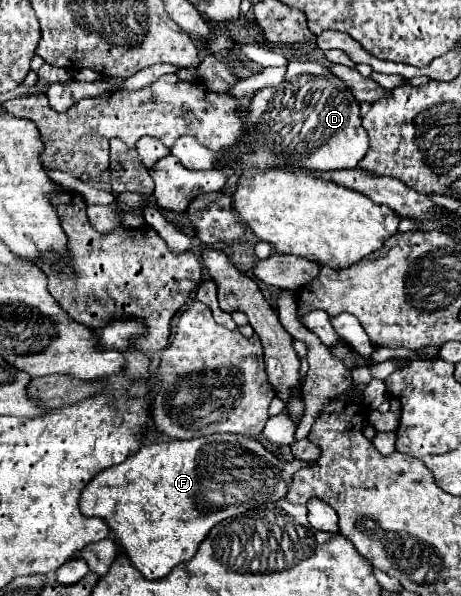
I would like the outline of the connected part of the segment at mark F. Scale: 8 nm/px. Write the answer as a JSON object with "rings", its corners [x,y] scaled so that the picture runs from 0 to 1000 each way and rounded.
{"rings":[[[469,727],[403,740],[377,737],[312,743],[295,760],[278,763],[273,773],[217,790],[182,817],[174,854],[182,864],[221,867],[234,878],[234,884],[247,891],[247,908],[273,924],[286,948],[317,971],[347,971],[386,945],[412,941],[430,914],[469,878],[508,864],[525,864],[581,841],[616,837],[638,790],[672,779],[675,775],[646,770],[625,777],[607,773],[564,740],[503,727]]]}

